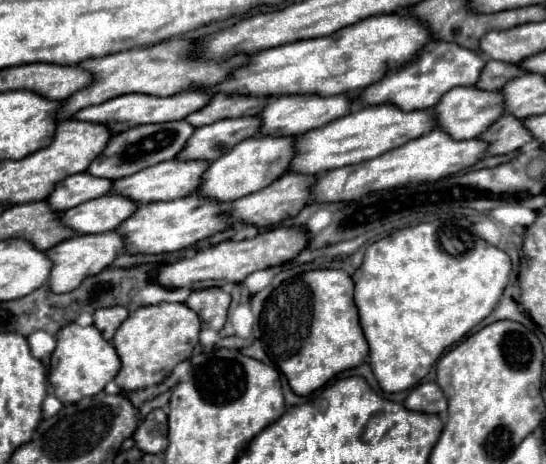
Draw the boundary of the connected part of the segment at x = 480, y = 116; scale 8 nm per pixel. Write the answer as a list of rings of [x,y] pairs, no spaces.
[[[474,86],[466,88],[454,88],[448,90],[440,100],[438,106],[432,108],[436,116],[436,126],[444,130],[454,140],[470,140],[480,136],[492,122],[496,122],[500,116],[504,116],[504,98],[500,92],[484,92]]]

